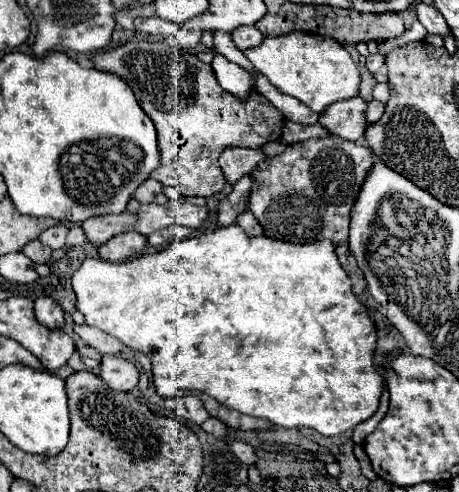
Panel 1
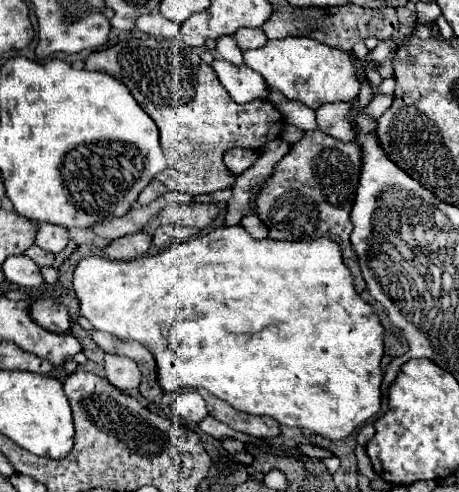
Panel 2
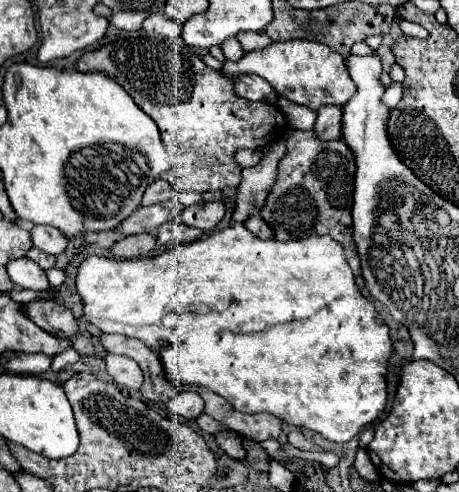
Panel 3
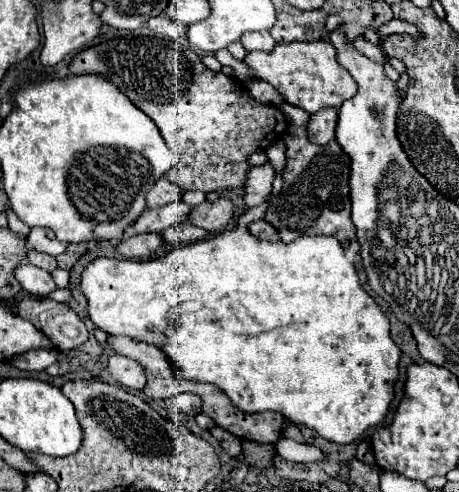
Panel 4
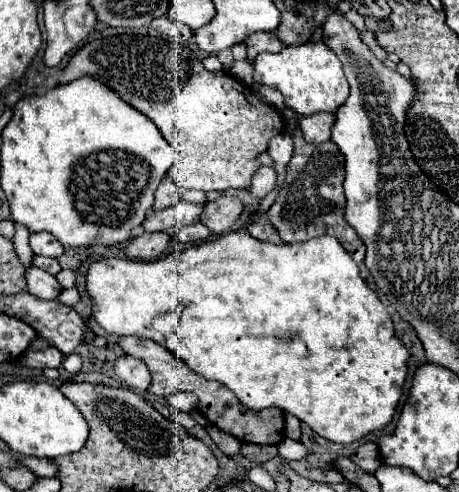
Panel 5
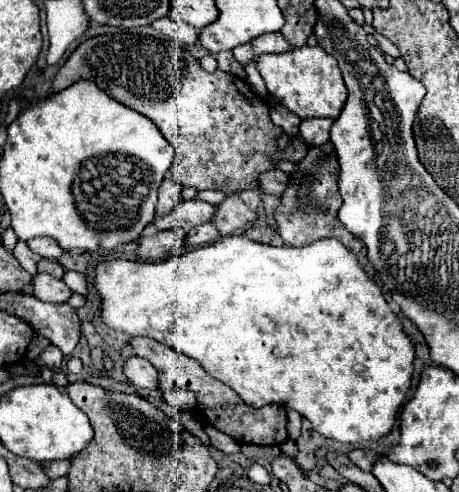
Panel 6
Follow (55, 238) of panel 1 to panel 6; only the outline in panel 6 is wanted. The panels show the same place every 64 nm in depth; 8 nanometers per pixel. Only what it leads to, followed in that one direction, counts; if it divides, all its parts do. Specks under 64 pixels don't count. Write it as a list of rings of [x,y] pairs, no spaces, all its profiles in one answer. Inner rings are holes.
[[[38,236],[38,238],[32,238],[28,240],[28,246],[32,252],[36,252],[38,256],[42,258],[52,258],[56,260],[64,250],[56,244],[56,240],[52,240],[50,236]]]

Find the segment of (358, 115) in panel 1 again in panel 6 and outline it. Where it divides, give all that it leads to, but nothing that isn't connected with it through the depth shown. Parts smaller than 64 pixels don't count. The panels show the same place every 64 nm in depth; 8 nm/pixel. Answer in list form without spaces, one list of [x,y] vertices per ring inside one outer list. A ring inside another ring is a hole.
[[[306,118],[300,124],[300,136],[308,146],[320,146],[330,140],[332,118]]]

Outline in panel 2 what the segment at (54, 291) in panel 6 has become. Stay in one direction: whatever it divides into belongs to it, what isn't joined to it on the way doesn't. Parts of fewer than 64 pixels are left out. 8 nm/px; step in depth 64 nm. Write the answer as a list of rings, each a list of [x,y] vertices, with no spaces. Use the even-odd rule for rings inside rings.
[[[24,254],[8,256],[2,264],[2,272],[8,282],[18,284],[18,286],[38,288],[44,282],[40,268],[32,260],[28,260],[28,256],[24,256]]]

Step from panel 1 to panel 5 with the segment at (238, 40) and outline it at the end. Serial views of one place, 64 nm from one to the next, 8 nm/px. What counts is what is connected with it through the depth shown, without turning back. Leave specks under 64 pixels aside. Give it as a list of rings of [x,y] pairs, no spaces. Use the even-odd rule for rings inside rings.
[[[254,32],[246,38],[248,58],[254,58],[258,52],[280,52],[282,46],[274,32]]]

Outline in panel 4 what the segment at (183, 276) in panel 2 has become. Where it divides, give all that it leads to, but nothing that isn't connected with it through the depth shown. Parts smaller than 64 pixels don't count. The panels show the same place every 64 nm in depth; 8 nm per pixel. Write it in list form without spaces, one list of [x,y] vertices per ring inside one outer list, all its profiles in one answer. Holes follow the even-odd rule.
[[[238,222],[236,228],[224,230],[214,238],[206,238],[194,242],[190,246],[172,250],[156,260],[116,260],[116,258],[96,258],[86,264],[80,290],[88,298],[88,318],[94,322],[96,328],[102,328],[106,334],[122,334],[134,340],[142,340],[146,344],[158,346],[176,366],[176,370],[194,382],[214,384],[222,390],[236,408],[246,414],[256,412],[280,412],[286,420],[296,426],[306,426],[316,430],[322,438],[336,442],[336,444],[350,444],[354,442],[364,430],[370,426],[378,426],[390,408],[394,398],[394,382],[398,378],[398,360],[400,348],[390,338],[390,322],[380,310],[380,306],[368,296],[356,276],[354,264],[342,254],[342,246],[332,236],[304,236],[290,244],[284,242],[266,242],[252,236],[244,222]]]

